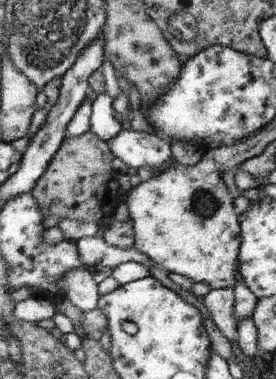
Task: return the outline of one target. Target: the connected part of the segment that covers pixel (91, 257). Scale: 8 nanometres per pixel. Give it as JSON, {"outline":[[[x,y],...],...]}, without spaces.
{"outline":[[[84,237],[76,241],[78,252],[85,266],[101,264],[110,268],[125,262],[137,262],[143,265],[153,263],[146,255],[135,249],[121,249],[110,246],[103,237]]]}

